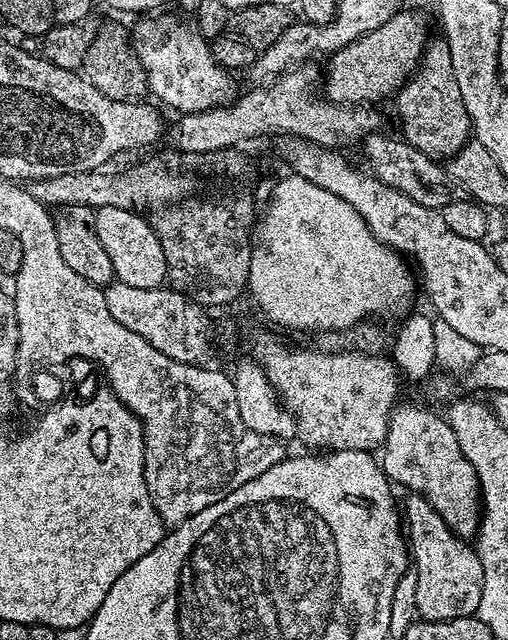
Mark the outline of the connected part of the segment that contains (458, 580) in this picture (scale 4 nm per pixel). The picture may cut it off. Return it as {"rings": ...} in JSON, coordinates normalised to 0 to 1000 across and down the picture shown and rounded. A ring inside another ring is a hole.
{"rings":[[[809,772],[801,777],[789,794],[797,802],[805,875],[821,903],[825,963],[835,969],[890,969],[937,961],[947,947],[951,920],[941,861],[917,842],[896,834],[833,775]]]}

